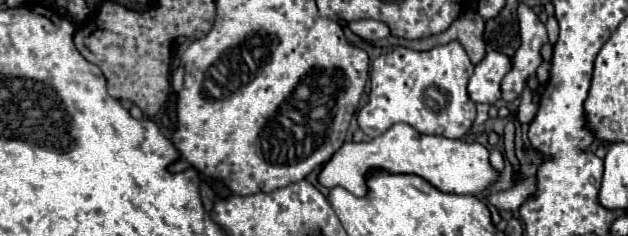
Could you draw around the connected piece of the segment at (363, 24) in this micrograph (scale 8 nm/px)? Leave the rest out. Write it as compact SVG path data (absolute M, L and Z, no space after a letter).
M360 19L360 21L350 23L348 27L354 35L358 35L364 41L378 41L390 35L388 27L382 21L374 21L374 19Z

